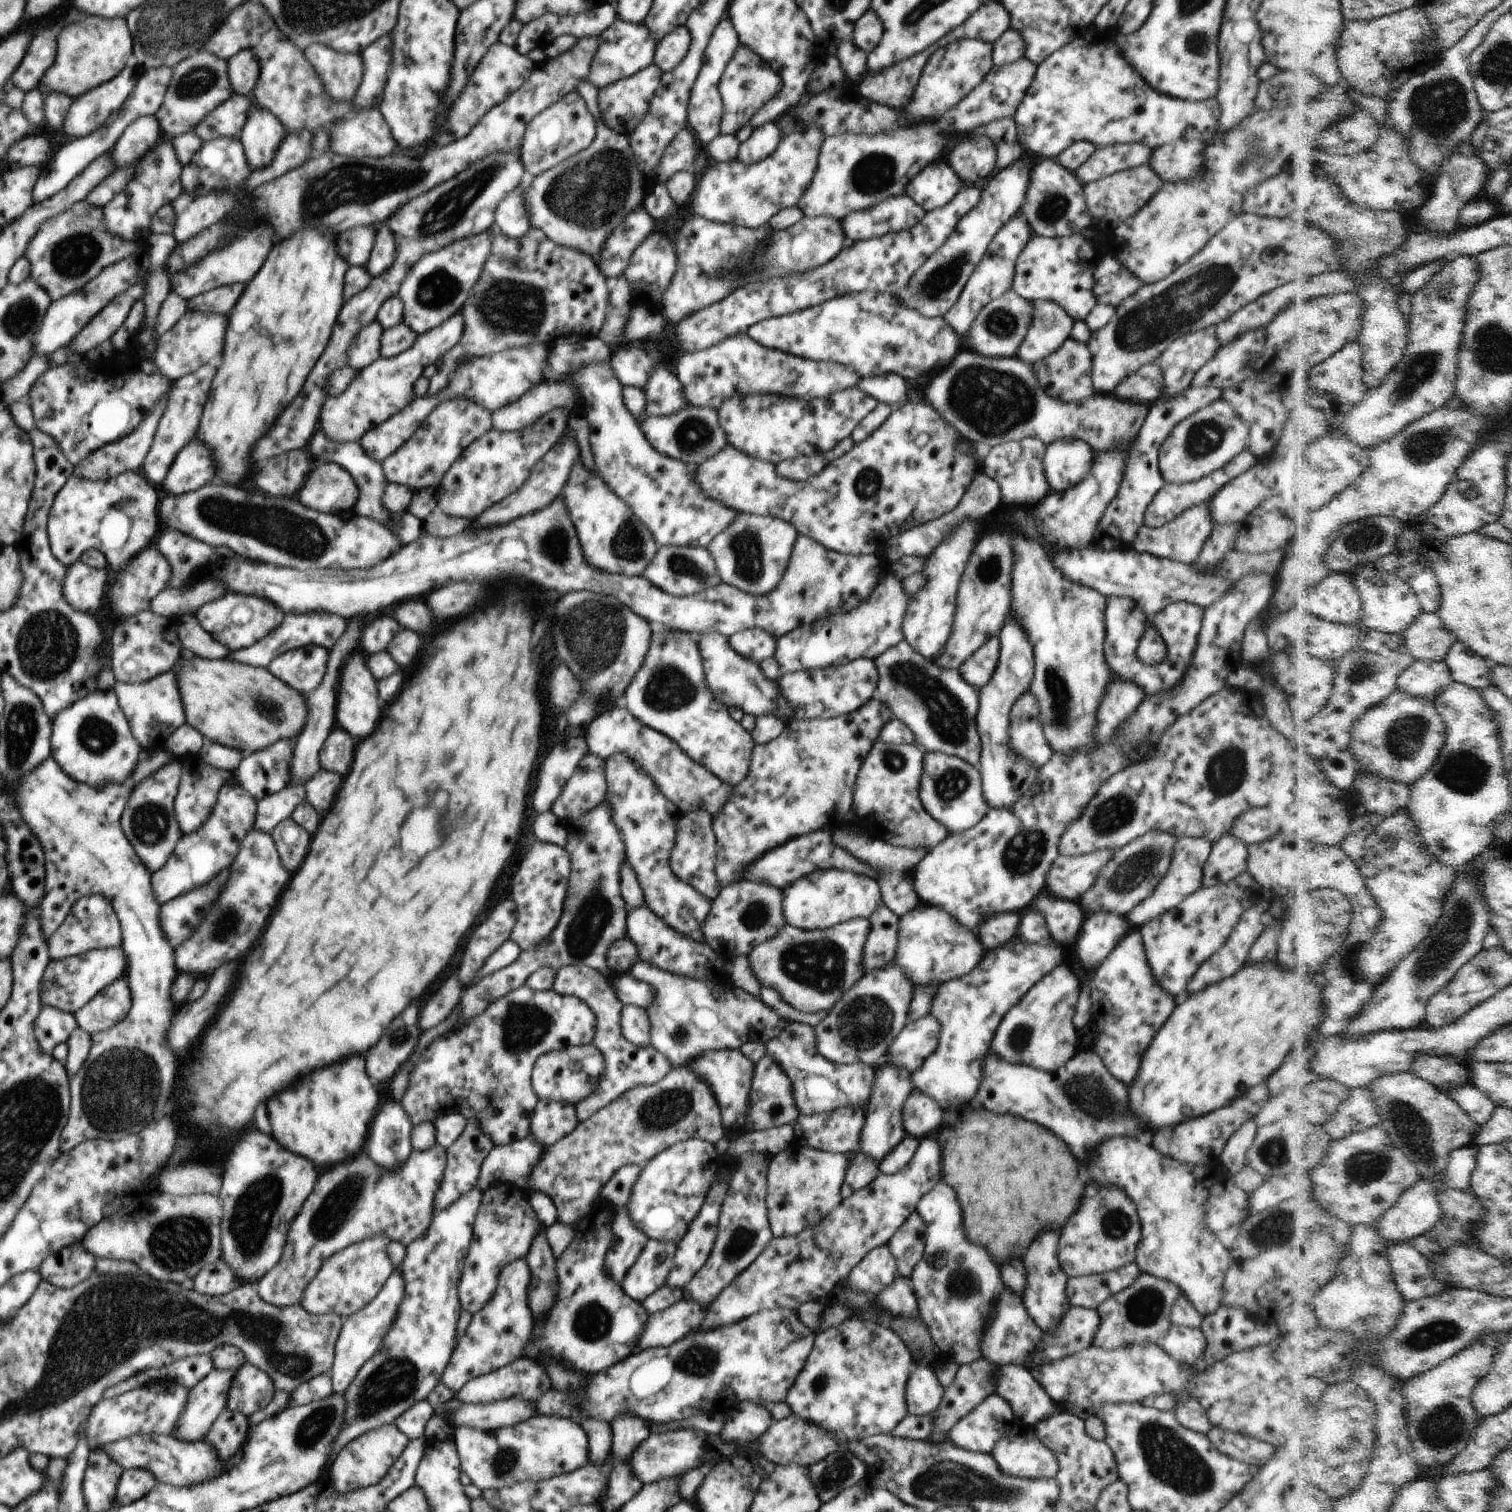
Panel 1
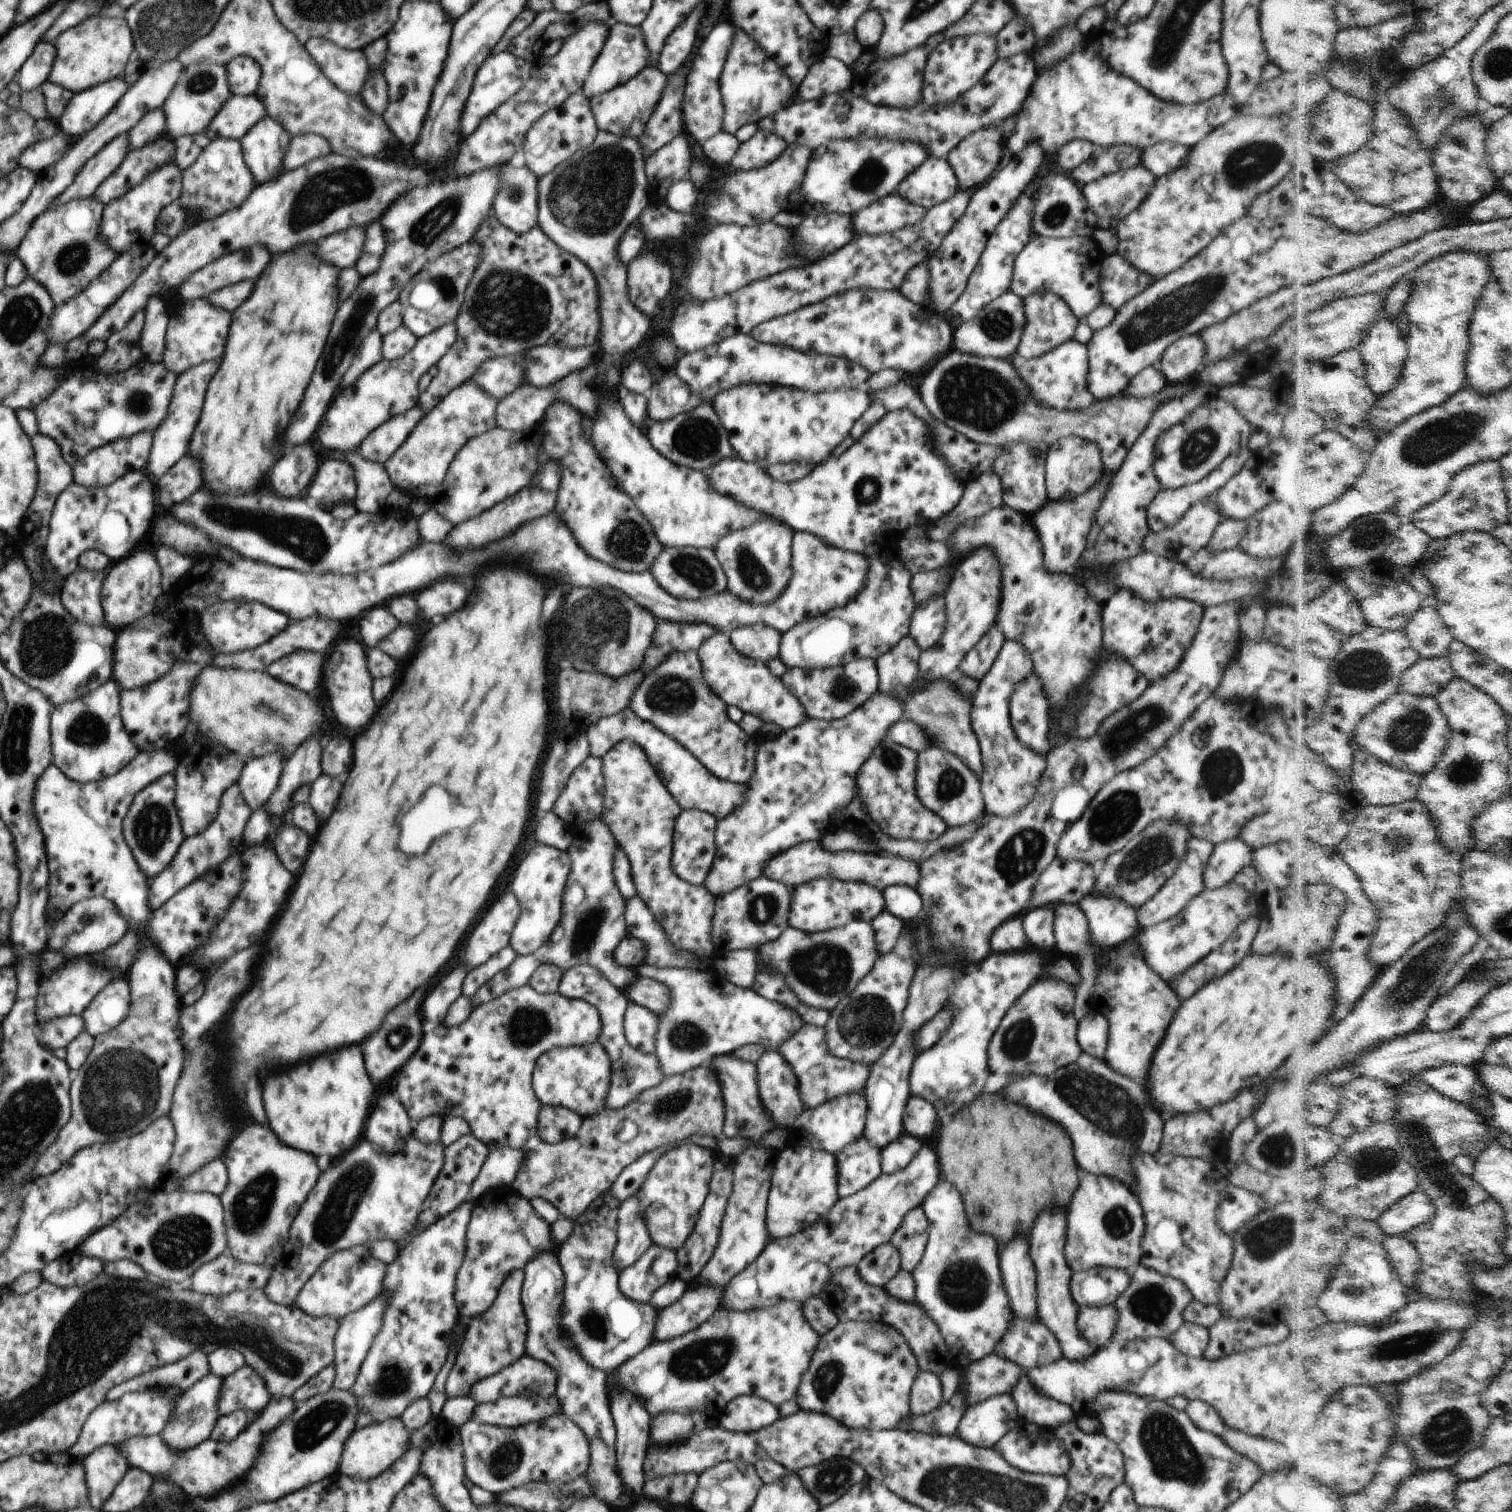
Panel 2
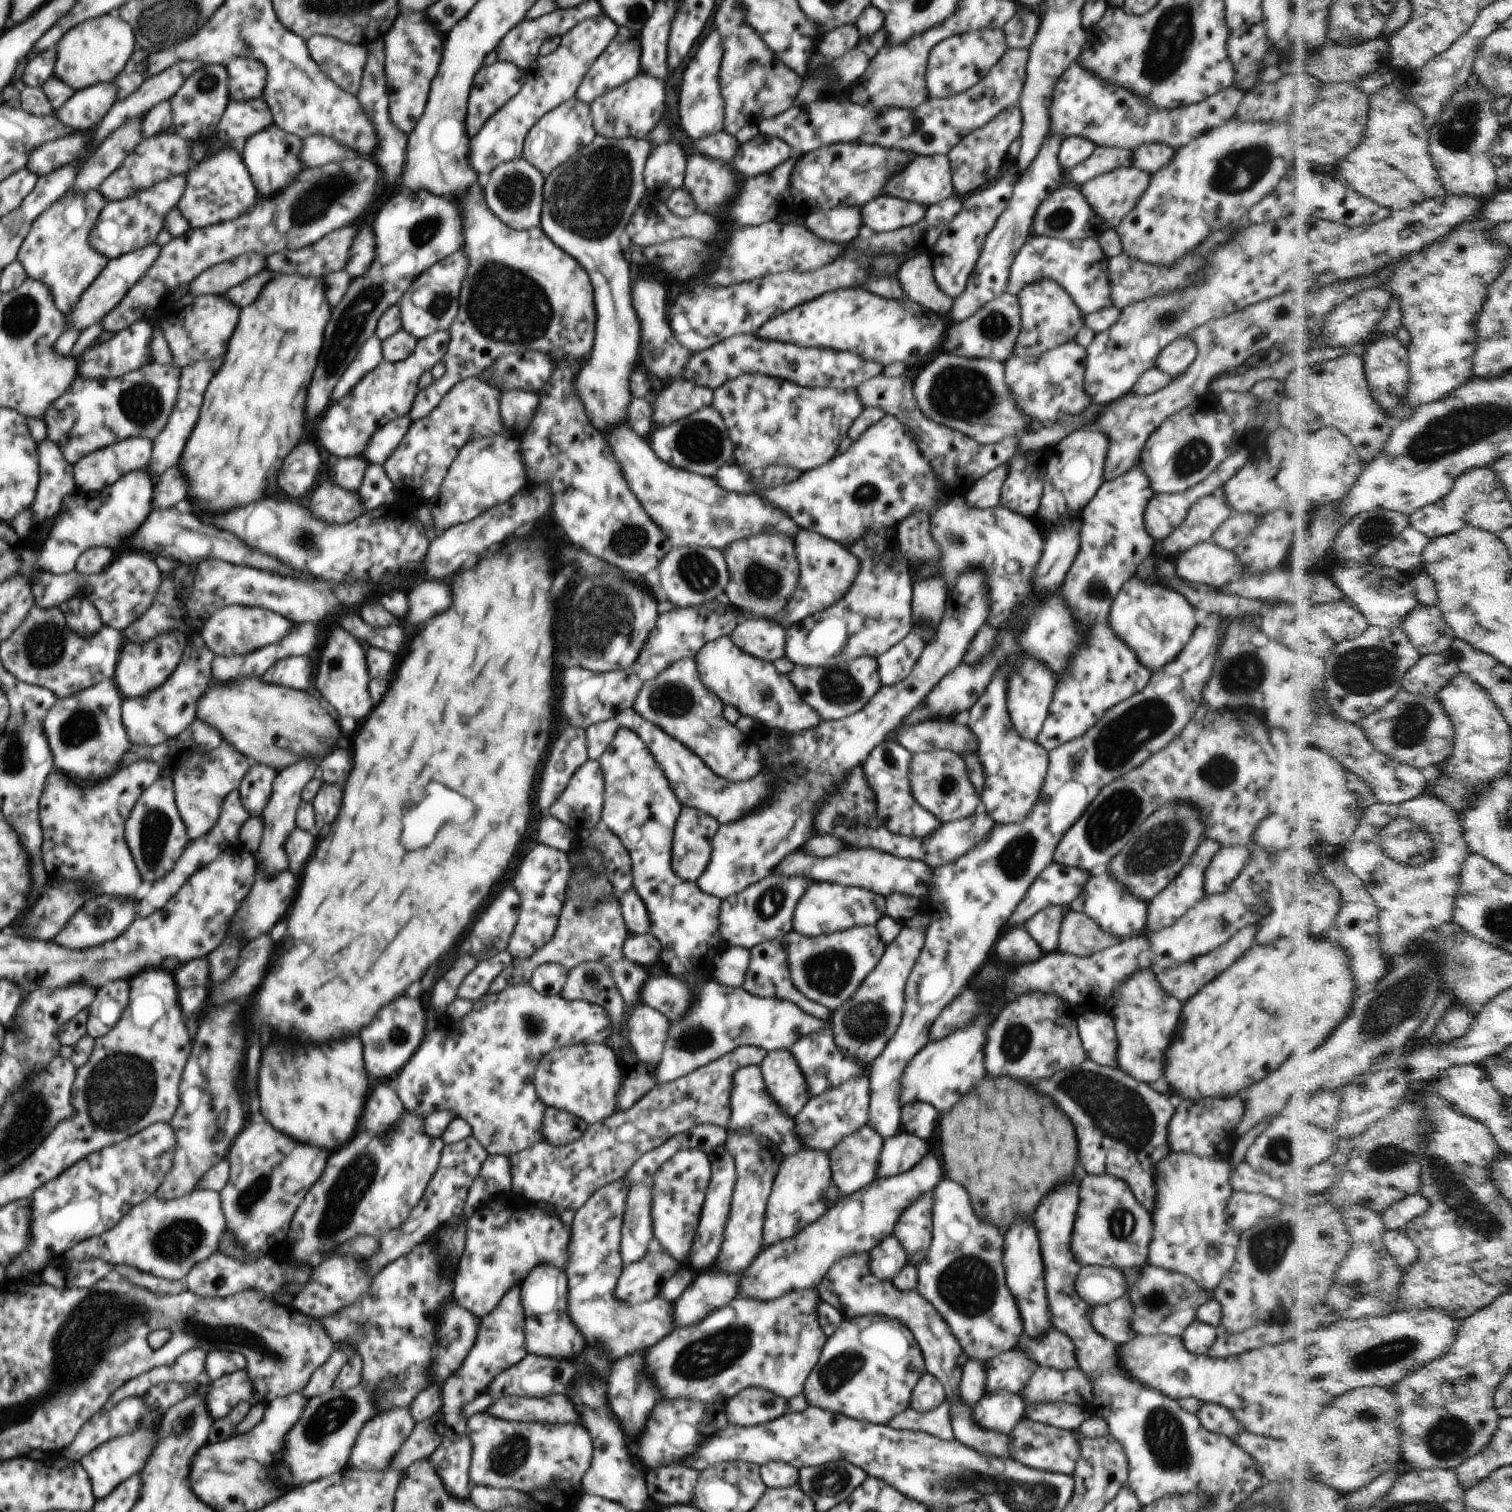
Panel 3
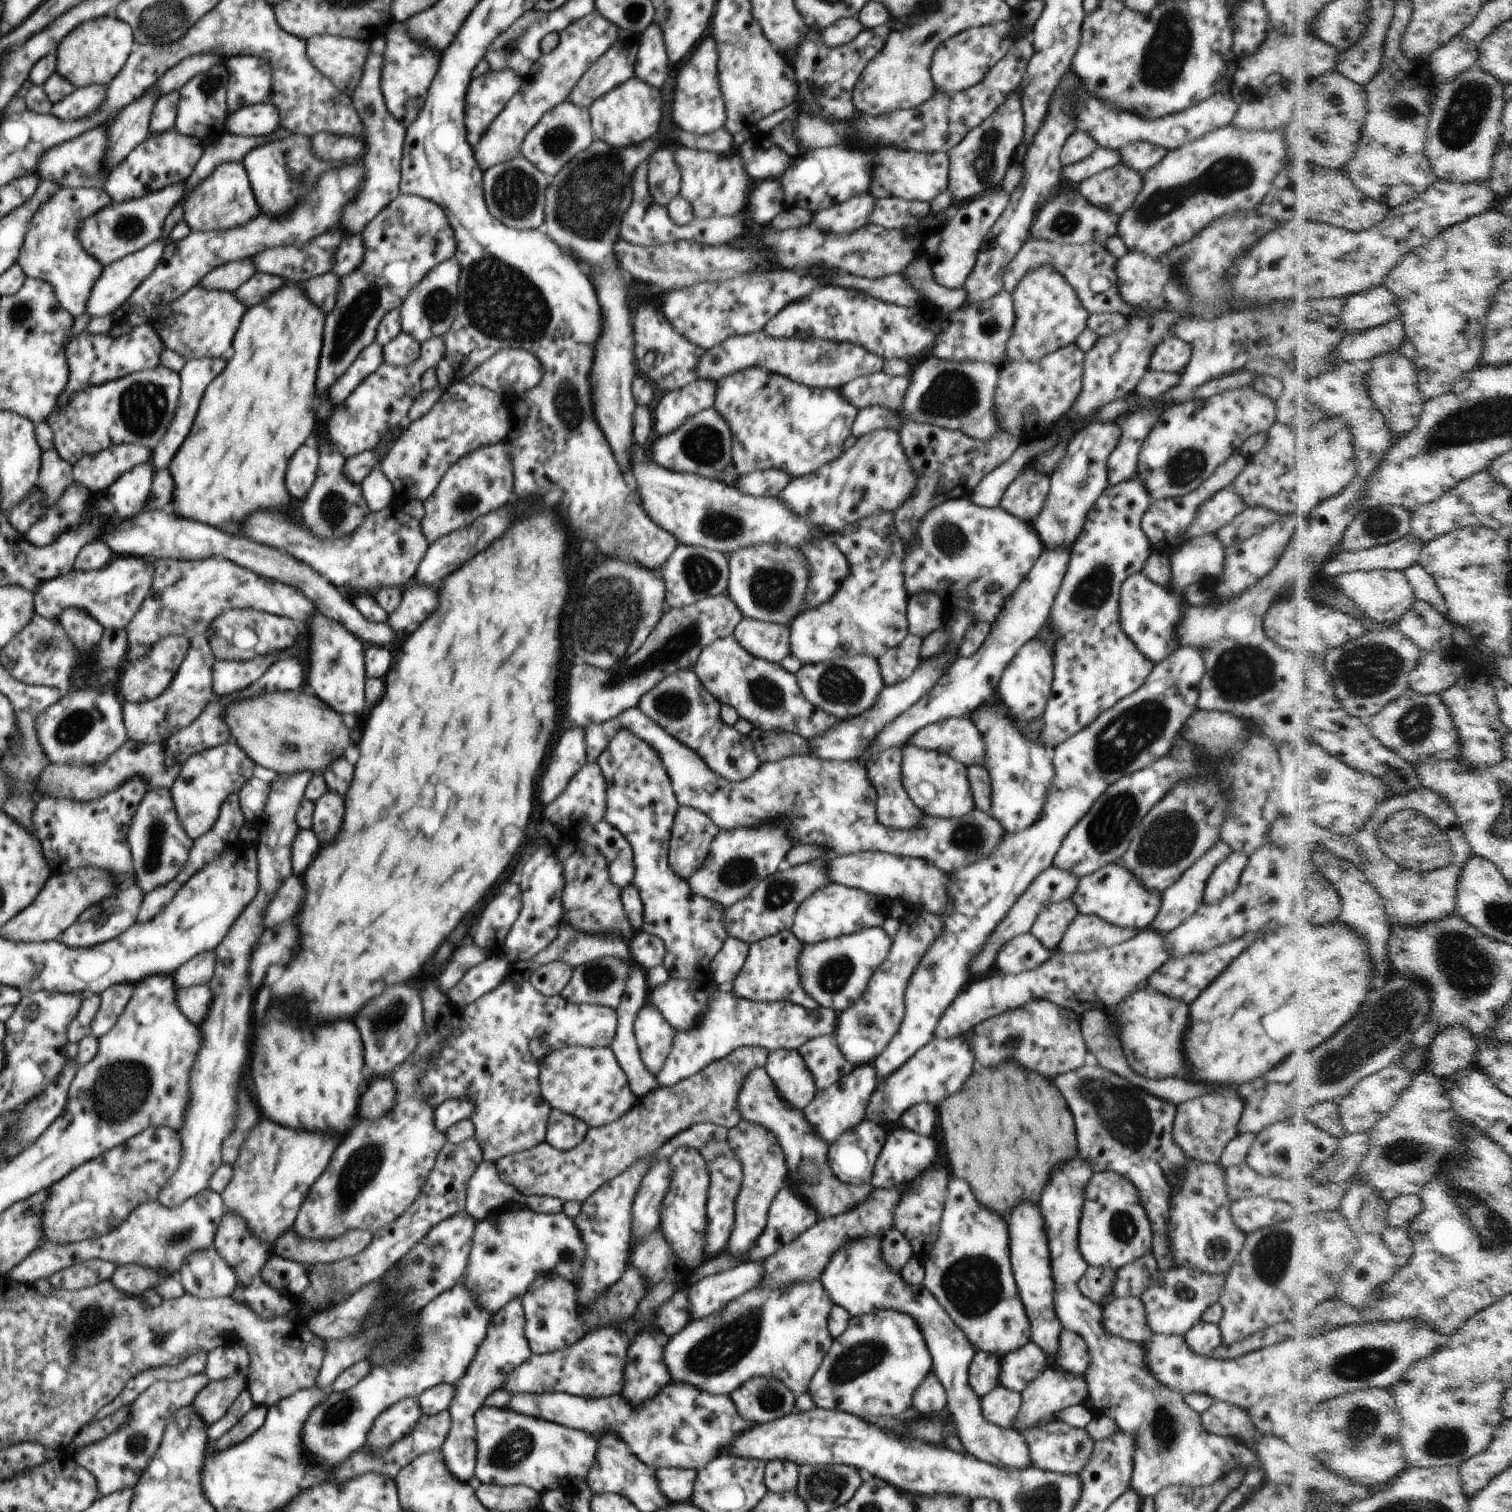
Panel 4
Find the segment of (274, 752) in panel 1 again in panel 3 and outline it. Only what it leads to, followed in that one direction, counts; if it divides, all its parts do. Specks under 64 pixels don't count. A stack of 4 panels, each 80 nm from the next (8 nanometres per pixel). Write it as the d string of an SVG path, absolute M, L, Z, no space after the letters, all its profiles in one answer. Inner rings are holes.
M252 763L251 769L237 788L244 810L251 817L260 816L271 795L273 780L278 772L272 767Z

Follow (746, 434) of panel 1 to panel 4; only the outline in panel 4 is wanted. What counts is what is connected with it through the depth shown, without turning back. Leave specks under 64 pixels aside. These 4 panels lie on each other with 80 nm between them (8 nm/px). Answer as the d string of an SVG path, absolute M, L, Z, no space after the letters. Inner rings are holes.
M750 367L749 369L729 374L728 376L722 377L721 380L716 383L717 396L713 404L713 409L718 411L718 414L724 418L730 427L733 442L733 464L731 469L734 470L738 476L768 469L778 469L787 472L792 479L814 473L815 470L818 470L826 463L832 462L844 452L844 443L851 435L851 428L853 427L854 419L859 411L857 408L854 408L854 405L850 404L837 390L816 389L797 382L792 382L789 378L783 377L778 373L769 373L762 367Z

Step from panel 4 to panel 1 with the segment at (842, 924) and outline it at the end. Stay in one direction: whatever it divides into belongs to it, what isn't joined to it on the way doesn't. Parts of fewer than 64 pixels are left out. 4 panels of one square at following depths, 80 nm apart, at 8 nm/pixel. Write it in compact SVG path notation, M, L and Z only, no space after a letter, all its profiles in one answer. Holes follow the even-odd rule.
M836 869L814 871L782 889L782 892L782 908L787 924L807 931L827 929L856 917L869 919L882 904L881 890L874 879Z

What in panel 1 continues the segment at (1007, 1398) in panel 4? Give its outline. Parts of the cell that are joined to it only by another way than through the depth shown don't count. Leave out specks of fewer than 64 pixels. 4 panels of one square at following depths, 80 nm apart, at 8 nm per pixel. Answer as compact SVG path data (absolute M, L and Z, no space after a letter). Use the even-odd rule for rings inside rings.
M994 1394L960 1418L947 1436L966 1450L991 1454L994 1445L1012 1432L1014 1420L1016 1415L1010 1403Z

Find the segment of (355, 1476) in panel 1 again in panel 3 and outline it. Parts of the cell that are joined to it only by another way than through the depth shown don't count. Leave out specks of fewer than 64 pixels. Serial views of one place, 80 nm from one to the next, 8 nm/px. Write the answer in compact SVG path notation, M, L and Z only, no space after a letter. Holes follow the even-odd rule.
M409 1406L392 1407L380 1411L366 1422L361 1432L358 1433L354 1448L351 1450L348 1468L363 1471L383 1471L388 1468L389 1462L394 1458L394 1454L398 1452L402 1443L410 1436L415 1424Z

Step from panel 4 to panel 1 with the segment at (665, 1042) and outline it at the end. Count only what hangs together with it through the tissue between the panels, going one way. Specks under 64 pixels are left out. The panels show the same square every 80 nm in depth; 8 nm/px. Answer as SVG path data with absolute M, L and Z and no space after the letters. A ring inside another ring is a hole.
M624 1005L621 1010L620 1024L624 1038L637 1047L645 1047L651 1041L651 1020L645 1008Z

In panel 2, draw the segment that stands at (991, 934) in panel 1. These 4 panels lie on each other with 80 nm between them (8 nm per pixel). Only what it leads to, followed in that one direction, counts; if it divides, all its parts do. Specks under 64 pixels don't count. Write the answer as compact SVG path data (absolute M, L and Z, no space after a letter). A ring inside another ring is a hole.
M1021 916L1012 917L1004 921L992 934L992 952L994 953L1014 953L1032 948L1028 937L1023 929L1023 919Z

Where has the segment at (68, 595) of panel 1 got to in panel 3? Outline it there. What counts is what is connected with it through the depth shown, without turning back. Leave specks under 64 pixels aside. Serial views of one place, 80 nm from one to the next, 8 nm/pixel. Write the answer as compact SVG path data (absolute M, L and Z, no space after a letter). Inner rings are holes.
M76 596L66 604L59 606L59 609L66 614L68 626L78 636L88 638L94 636L103 626L98 609L93 602L87 601L84 597Z

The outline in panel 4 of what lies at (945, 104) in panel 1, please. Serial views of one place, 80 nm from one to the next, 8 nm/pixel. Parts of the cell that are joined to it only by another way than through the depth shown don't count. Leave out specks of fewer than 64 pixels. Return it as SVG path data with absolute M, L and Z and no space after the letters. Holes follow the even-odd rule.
M1000 21L996 24L970 27L946 39L933 54L930 67L935 88L944 94L956 94L971 86L978 85L995 64L1004 58L1014 44L1015 30L1011 22Z

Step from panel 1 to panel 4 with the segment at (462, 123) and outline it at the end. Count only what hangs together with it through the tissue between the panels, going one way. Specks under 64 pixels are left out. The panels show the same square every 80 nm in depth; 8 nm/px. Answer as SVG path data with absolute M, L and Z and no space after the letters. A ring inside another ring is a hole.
M508 69L499 73L492 73L490 70L470 81L465 96L464 124L466 138L473 152L482 135L496 120L520 85L520 76Z

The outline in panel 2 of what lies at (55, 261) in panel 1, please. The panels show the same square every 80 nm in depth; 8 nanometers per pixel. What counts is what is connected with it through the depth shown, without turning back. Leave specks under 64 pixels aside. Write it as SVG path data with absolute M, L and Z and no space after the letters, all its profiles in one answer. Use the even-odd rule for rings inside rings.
M92 195L83 199L72 199L53 209L48 209L34 219L26 236L17 246L16 257L26 267L29 277L37 279L48 288L56 305L68 302L80 294L118 256L113 250L110 250L105 242L100 241L99 228L102 207L101 202Z

